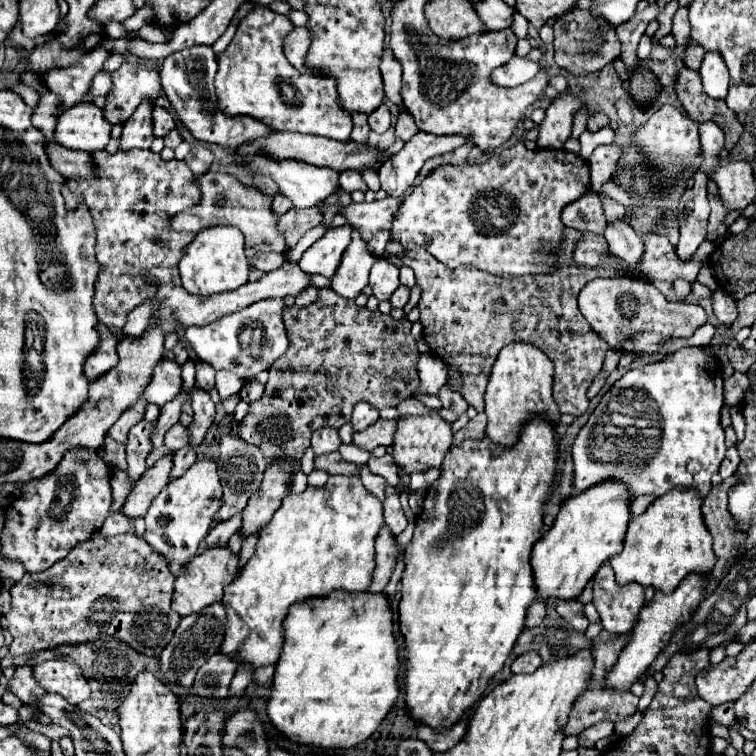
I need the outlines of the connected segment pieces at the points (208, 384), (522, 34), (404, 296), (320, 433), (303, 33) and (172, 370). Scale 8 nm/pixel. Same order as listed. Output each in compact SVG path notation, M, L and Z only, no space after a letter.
M196 361L196 389L206 389L206 391L212 391L214 389L214 367L202 363L202 361Z
M516 13L516 15L514 15L514 25L512 25L512 31L514 31L514 35L516 35L518 39L526 39L528 21L526 21L520 13Z
M400 285L400 287L394 291L394 295L390 297L390 303L392 303L392 307L402 309L402 307L408 303L408 297L410 297L410 291Z
M322 427L312 433L312 449L314 449L316 457L334 453L334 451L338 451L340 445L342 445L342 441L338 437L338 431L332 427Z
M294 27L292 35L284 41L284 53L286 59L300 71L300 73L312 73L312 69L308 69L304 65L304 55L308 51L310 45L310 33L302 27Z
M162 359L156 367L154 367L154 375L150 385L144 389L142 399L146 399L148 403L156 403L156 405L164 405L168 401L172 401L178 393L182 391L182 377L180 377L180 365L168 359Z

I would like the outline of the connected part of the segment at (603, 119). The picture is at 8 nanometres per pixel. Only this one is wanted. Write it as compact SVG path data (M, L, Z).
M594 113L594 115L590 115L590 117L588 117L586 131L598 131L598 129L602 129L602 127L604 127L604 125L608 125L608 123L610 123L608 115L604 115L604 113Z

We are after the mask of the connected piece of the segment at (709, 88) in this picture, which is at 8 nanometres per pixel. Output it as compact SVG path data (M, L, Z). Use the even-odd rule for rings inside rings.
M706 53L702 67L700 67L700 77L702 77L704 91L712 99L726 99L730 77L728 77L728 69L722 63L722 57L718 57L718 53Z

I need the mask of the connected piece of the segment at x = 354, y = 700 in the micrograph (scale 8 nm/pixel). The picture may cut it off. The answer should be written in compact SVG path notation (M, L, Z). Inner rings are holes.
M336 591L330 597L324 599L310 599L304 603L296 603L290 607L286 621L284 621L284 643L280 651L280 659L274 669L274 679L272 679L272 693L268 697L268 721L292 743L306 745L306 747L320 747L320 749L352 749L358 743L364 743L382 723L390 707L396 703L400 691L398 691L398 673L402 669L402 663L398 659L398 637L394 633L394 623L392 623L392 611L388 599L380 595L372 595L368 591L364 593L344 593Z

